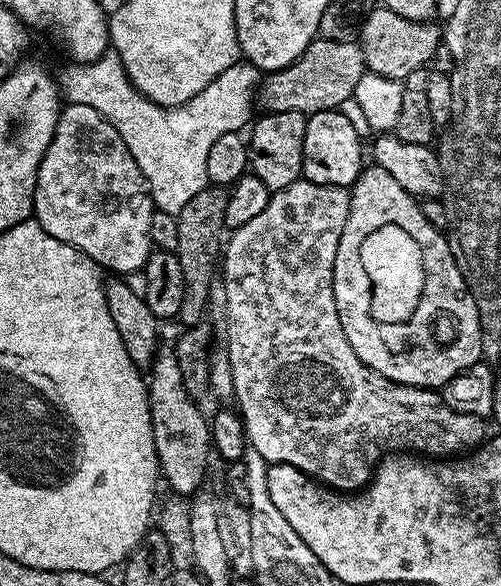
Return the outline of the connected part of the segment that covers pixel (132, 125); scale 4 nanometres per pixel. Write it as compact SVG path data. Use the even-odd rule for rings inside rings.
M106 51L102 57L94 61L87 61L84 63L69 63L69 66L62 71L61 77L59 73L59 93L68 104L82 105L83 107L95 107L95 111L99 111L99 115L103 115L103 119L107 119L107 123L111 123L111 127L115 127L115 131L119 131L119 139L123 139L123 143L127 147L127 151L131 151L131 159L135 159L135 163L139 167L139 171L143 171L143 179L149 188L149 194L153 197L154 202L161 207L176 207L181 209L195 195L203 191L206 186L210 184L209 176L207 175L207 154L211 152L211 147L215 144L215 139L219 139L219 135L227 135L228 133L241 133L242 130L250 124L251 116L249 112L252 111L253 105L255 109L255 94L263 80L262 70L257 69L247 60L238 59L231 67L227 67L227 71L219 74L211 83L207 83L207 87L203 87L203 91L199 91L199 95L192 97L187 103L176 105L175 107L163 107L156 105L151 99L143 96L139 90L134 89L131 79L125 73L123 63L117 58L116 53Z

